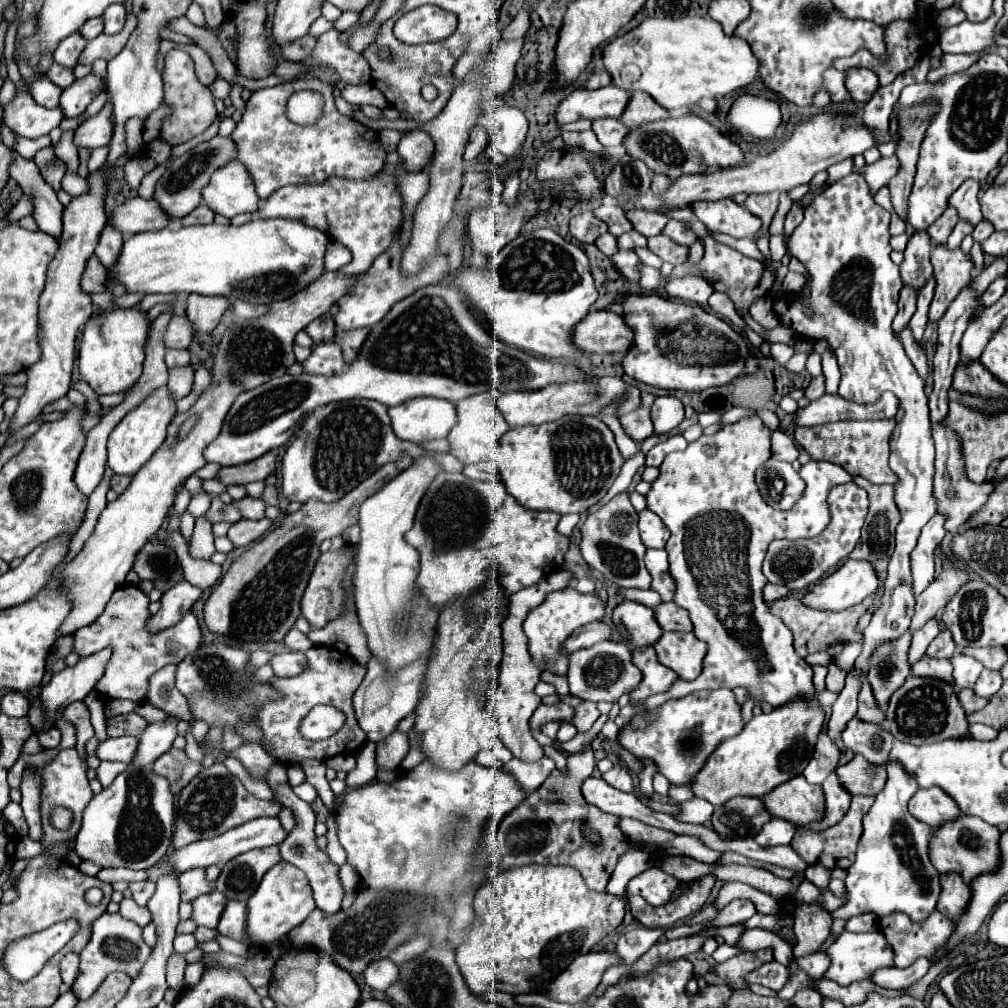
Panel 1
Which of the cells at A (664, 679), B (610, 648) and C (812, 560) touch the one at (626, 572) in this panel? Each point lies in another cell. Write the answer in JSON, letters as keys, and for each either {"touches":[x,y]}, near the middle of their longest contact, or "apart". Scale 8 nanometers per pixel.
{"A":"apart","B":"apart","C":"apart"}

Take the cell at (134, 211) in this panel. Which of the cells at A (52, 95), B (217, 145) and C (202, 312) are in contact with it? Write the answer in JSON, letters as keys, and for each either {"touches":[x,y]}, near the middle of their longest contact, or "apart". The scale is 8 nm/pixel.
{"A":"apart","B":{"touches":[163,209]},"C":"apart"}

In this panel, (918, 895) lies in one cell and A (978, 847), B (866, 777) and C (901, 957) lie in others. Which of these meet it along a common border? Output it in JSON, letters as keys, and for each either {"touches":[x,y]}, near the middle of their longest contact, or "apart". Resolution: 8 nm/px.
{"A":{"touches":[929,855]},"B":{"touches":[885,781]},"C":{"touches":[908,915]}}

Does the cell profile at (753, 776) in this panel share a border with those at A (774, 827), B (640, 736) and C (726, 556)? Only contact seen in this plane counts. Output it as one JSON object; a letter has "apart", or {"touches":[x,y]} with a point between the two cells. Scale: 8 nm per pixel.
{"A":"apart","B":{"touches":[715,750]},"C":{"touches":[794,698]}}

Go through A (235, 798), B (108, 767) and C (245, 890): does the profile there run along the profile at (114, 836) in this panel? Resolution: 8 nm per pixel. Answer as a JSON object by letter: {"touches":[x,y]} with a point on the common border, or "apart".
{"A":{"touches":[174,822]},"B":{"touches":[115,777]},"C":"apart"}

